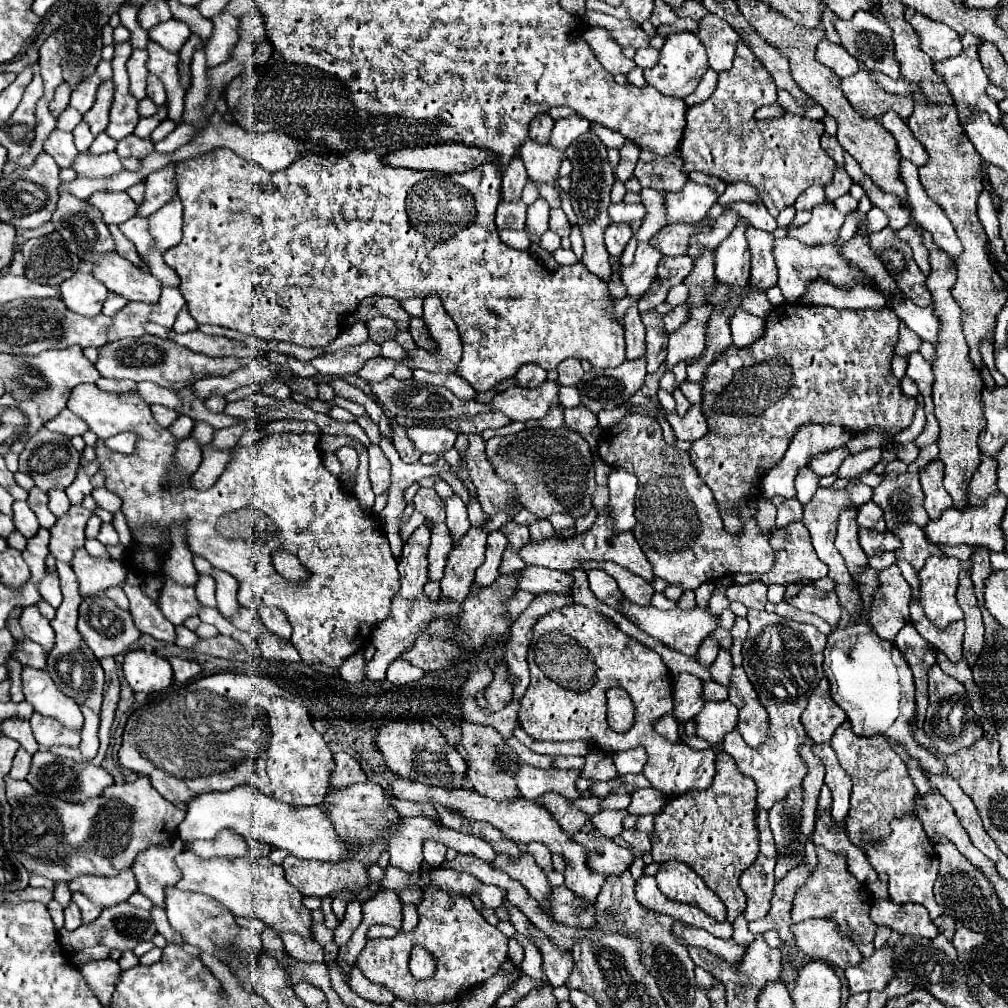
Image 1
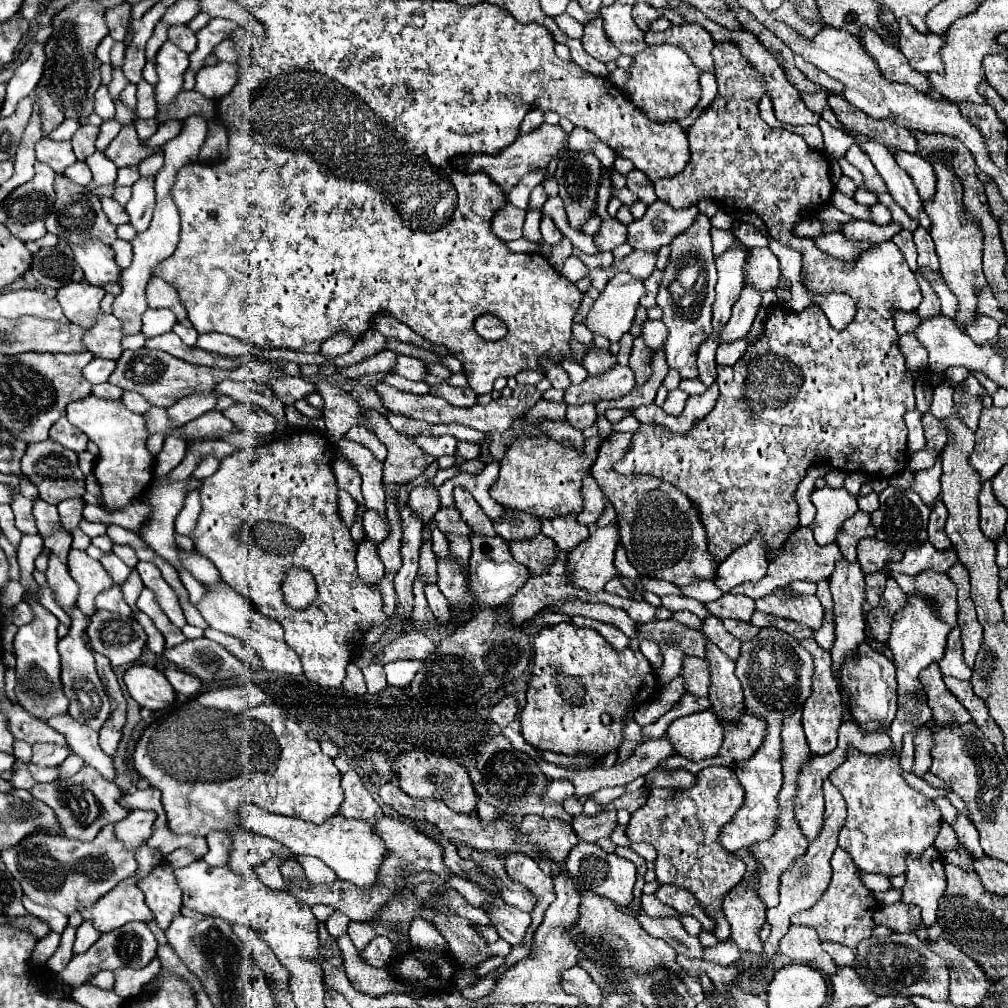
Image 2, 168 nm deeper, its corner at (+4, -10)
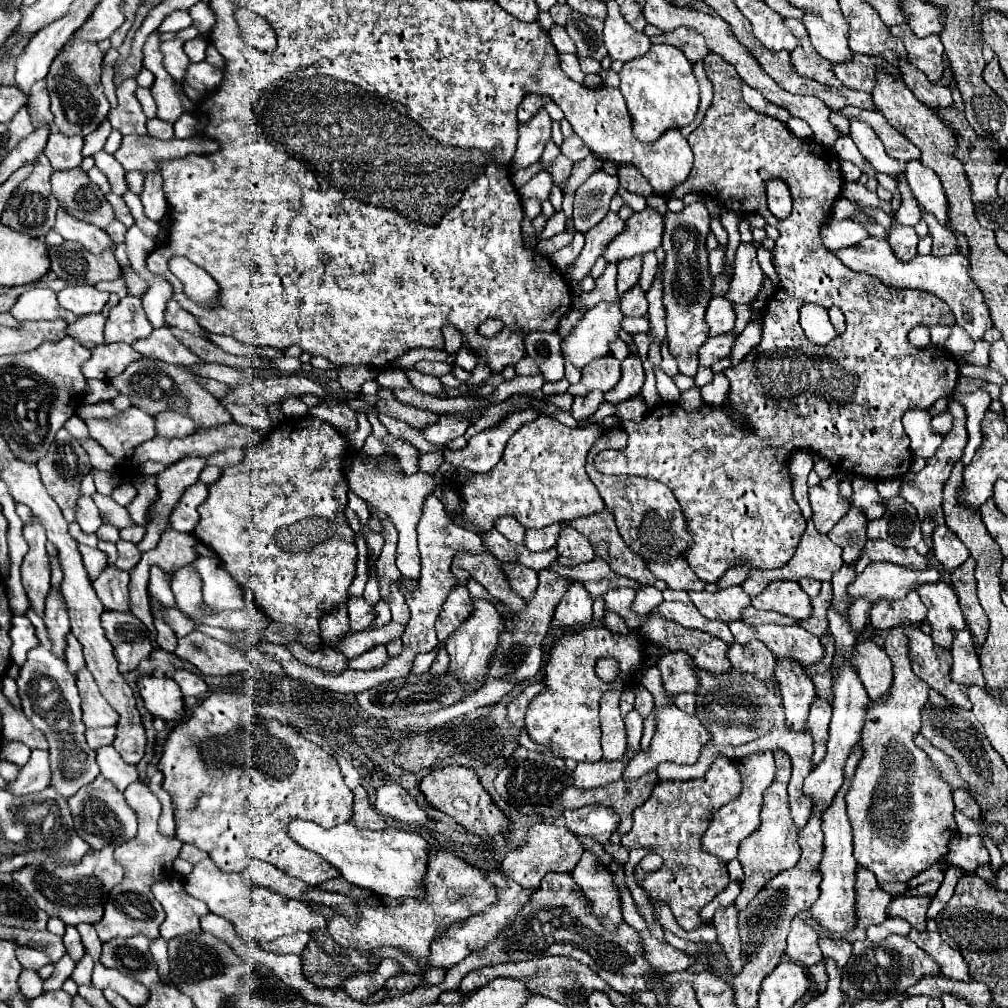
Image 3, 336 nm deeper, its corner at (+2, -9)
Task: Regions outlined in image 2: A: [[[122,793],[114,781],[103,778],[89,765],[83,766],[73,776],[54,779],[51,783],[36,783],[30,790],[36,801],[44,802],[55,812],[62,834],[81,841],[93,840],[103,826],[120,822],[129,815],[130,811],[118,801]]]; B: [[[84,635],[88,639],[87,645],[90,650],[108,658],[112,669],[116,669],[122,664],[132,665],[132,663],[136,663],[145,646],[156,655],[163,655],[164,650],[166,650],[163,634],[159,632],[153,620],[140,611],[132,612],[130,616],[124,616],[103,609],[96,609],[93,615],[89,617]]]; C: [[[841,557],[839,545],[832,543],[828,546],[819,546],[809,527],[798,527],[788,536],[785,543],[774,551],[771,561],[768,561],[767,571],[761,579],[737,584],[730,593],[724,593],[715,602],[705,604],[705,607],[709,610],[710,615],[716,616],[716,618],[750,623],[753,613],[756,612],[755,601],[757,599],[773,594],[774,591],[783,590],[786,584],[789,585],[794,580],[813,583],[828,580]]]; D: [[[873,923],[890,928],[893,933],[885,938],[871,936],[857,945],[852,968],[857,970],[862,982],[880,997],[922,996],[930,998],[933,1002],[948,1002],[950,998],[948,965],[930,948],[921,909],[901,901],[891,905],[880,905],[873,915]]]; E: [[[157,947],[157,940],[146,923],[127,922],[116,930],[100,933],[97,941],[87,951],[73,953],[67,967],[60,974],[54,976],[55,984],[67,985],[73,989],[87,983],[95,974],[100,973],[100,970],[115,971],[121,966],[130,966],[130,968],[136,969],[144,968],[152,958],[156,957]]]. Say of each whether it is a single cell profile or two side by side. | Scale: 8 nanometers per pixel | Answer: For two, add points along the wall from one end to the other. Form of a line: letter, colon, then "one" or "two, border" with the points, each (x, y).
A: one
B: two, border (132, 615), (144, 631), (146, 645)
C: two, border (730, 593), (743, 594), (756, 600)
D: two, border (893, 933), (915, 933), (921, 939), (927, 940)
E: one

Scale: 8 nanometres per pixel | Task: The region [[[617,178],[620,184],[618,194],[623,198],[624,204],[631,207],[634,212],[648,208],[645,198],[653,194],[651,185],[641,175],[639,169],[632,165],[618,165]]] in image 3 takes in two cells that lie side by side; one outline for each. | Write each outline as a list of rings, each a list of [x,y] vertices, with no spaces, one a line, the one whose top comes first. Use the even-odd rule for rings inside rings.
[[[618,165],[617,178],[620,186],[627,189],[630,193],[640,195],[640,197],[647,198],[653,194],[651,185],[647,179],[641,175],[639,169],[632,165]]]
[[[623,186],[618,187],[618,194],[623,198],[624,204],[631,207],[634,212],[643,211],[643,209],[648,208],[645,198],[630,193],[627,189],[624,189]]]

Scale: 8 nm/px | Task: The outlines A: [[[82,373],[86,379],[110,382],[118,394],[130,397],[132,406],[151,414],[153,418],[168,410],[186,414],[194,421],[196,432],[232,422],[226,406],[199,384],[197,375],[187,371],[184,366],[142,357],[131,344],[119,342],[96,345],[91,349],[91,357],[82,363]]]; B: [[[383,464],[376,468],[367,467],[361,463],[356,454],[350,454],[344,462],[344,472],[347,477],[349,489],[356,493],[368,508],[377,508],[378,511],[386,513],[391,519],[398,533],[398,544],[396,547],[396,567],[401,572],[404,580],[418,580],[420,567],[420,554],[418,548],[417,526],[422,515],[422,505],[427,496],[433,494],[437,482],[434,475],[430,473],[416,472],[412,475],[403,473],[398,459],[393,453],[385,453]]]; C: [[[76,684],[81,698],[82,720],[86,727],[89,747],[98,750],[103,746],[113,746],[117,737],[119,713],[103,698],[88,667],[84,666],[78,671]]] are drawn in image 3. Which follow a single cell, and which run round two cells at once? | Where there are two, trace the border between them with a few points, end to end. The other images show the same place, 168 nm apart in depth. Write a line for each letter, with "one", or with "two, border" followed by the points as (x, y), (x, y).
A: two, border (142, 358), (131, 362), (110, 381)
B: one
C: two, border (115, 726), (100, 727), (86, 728)

